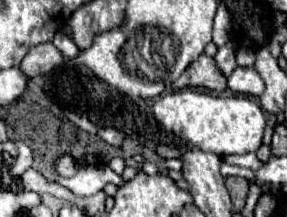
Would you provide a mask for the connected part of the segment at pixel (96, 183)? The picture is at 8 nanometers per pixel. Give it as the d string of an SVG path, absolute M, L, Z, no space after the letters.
M80 166L76 176L60 178L58 182L64 184L64 188L68 188L76 196L92 196L100 192L108 182L122 186L124 178L114 174L108 166Z

